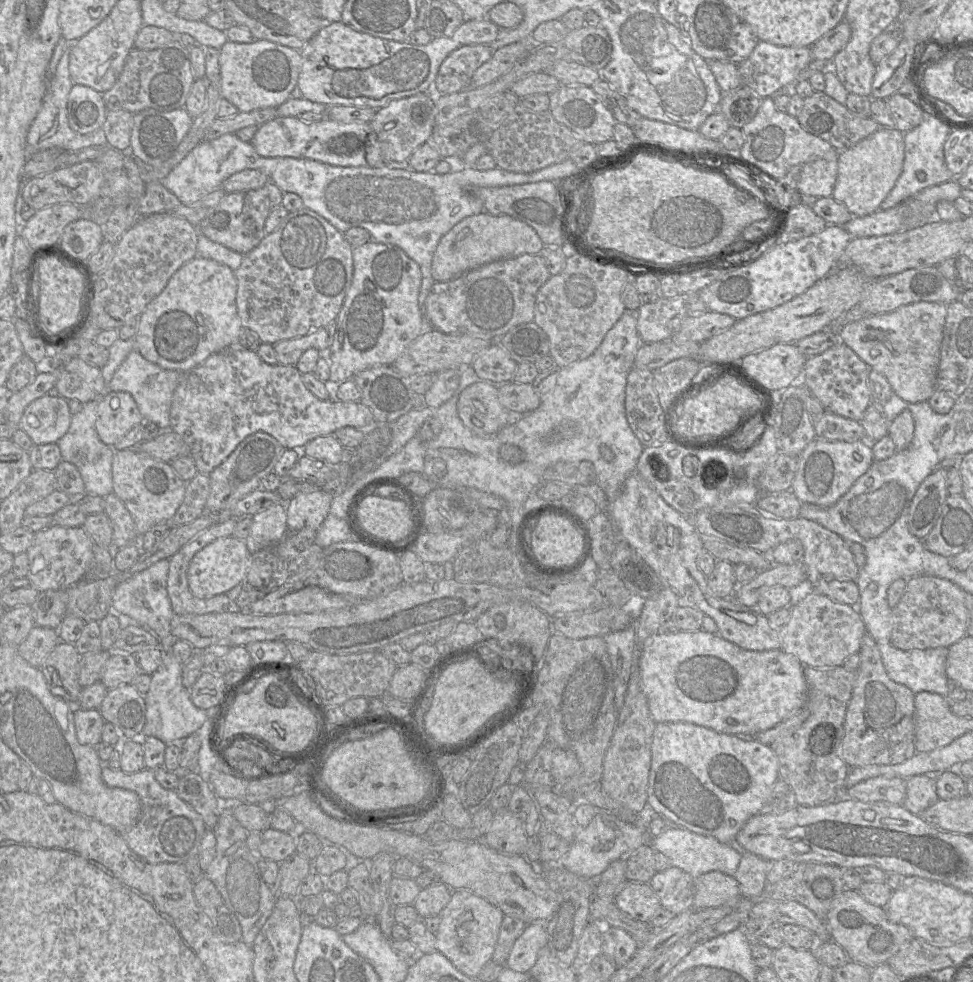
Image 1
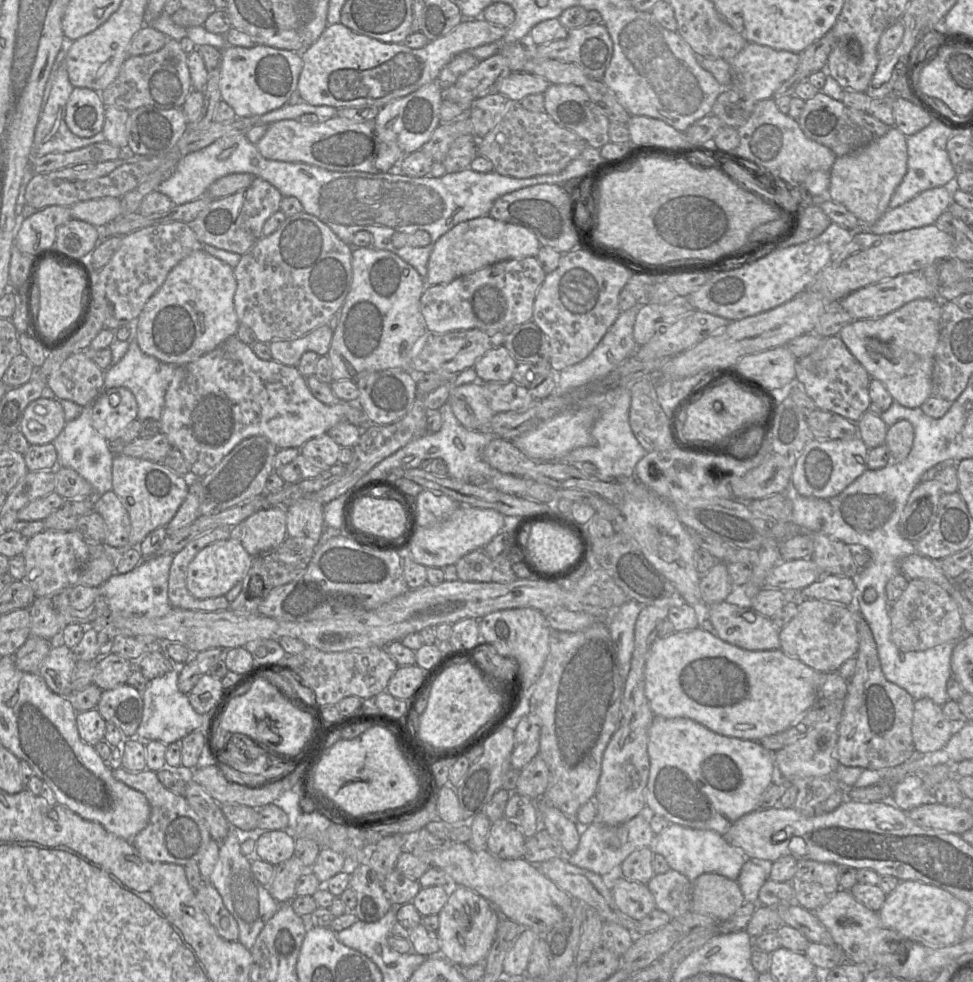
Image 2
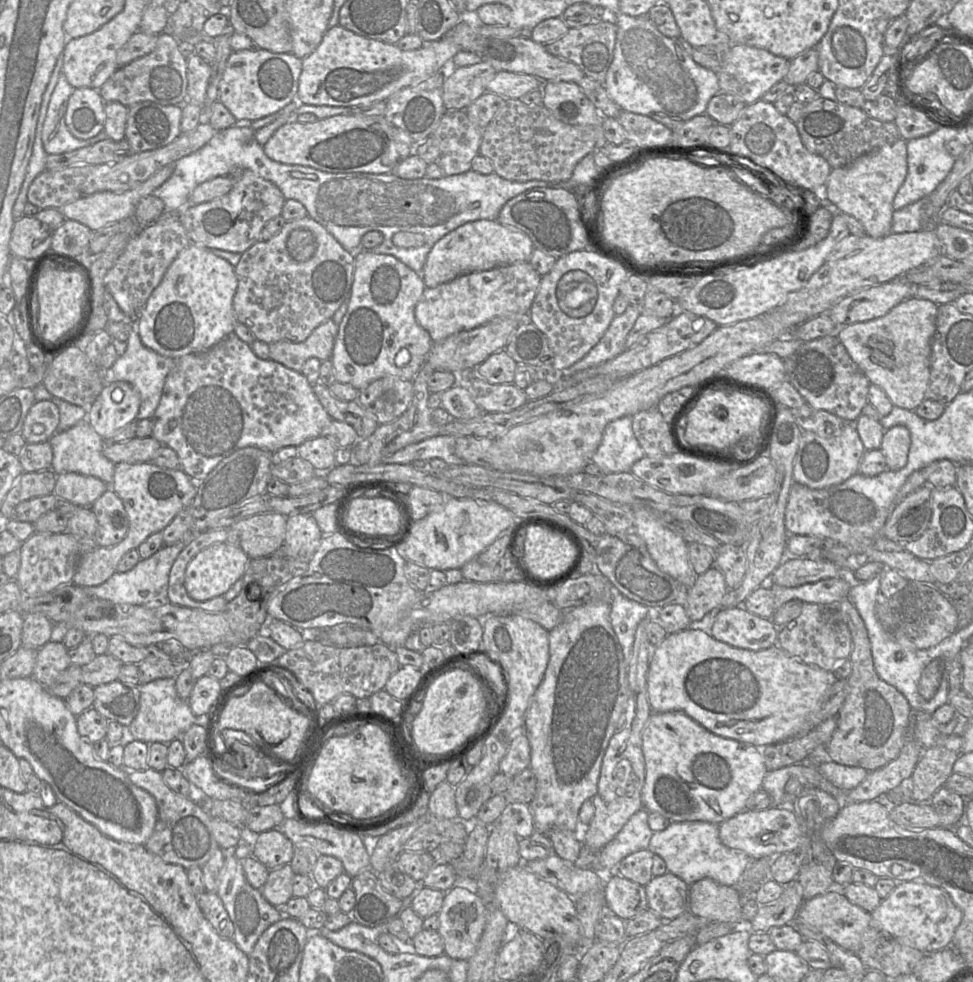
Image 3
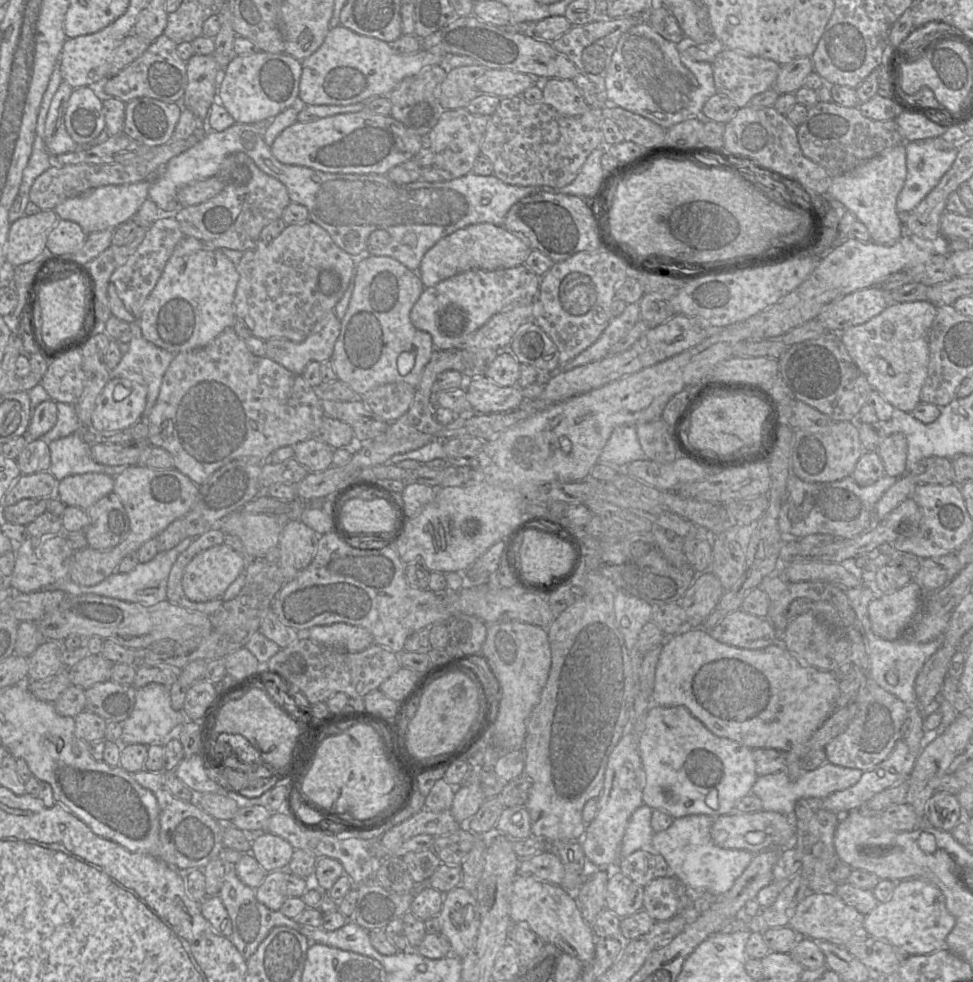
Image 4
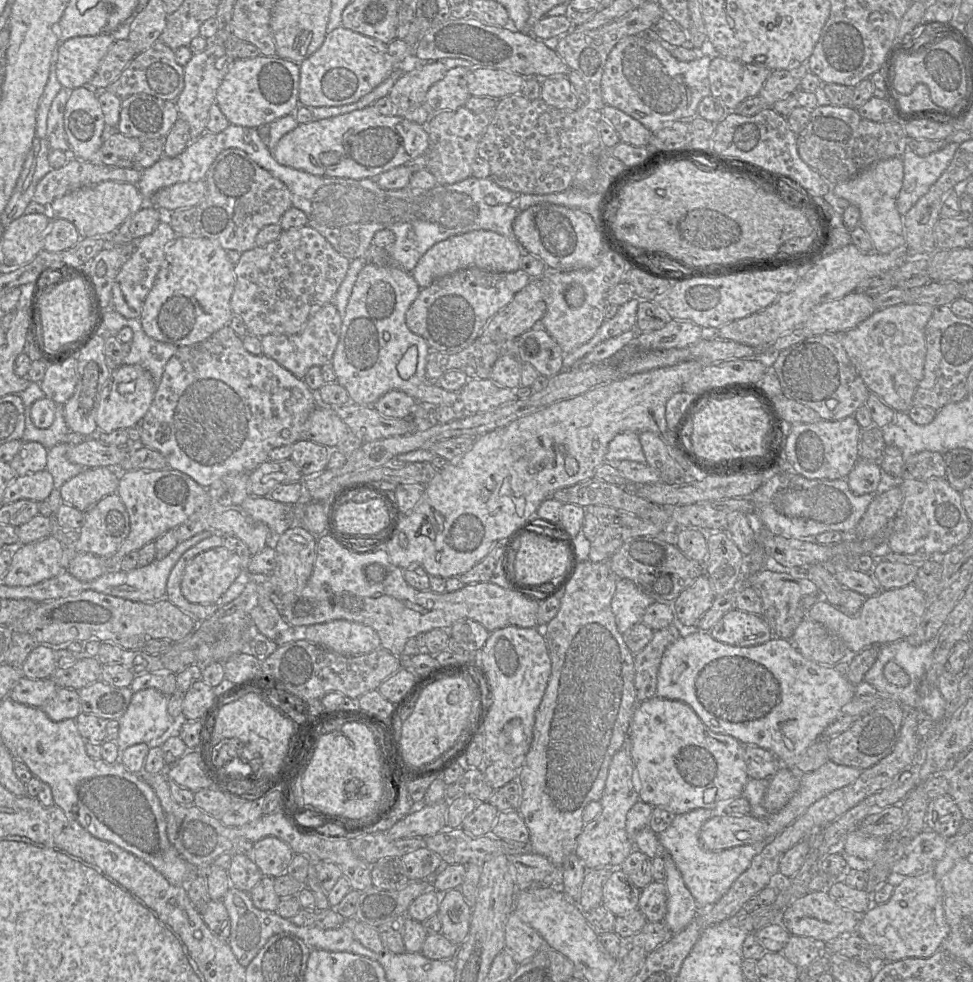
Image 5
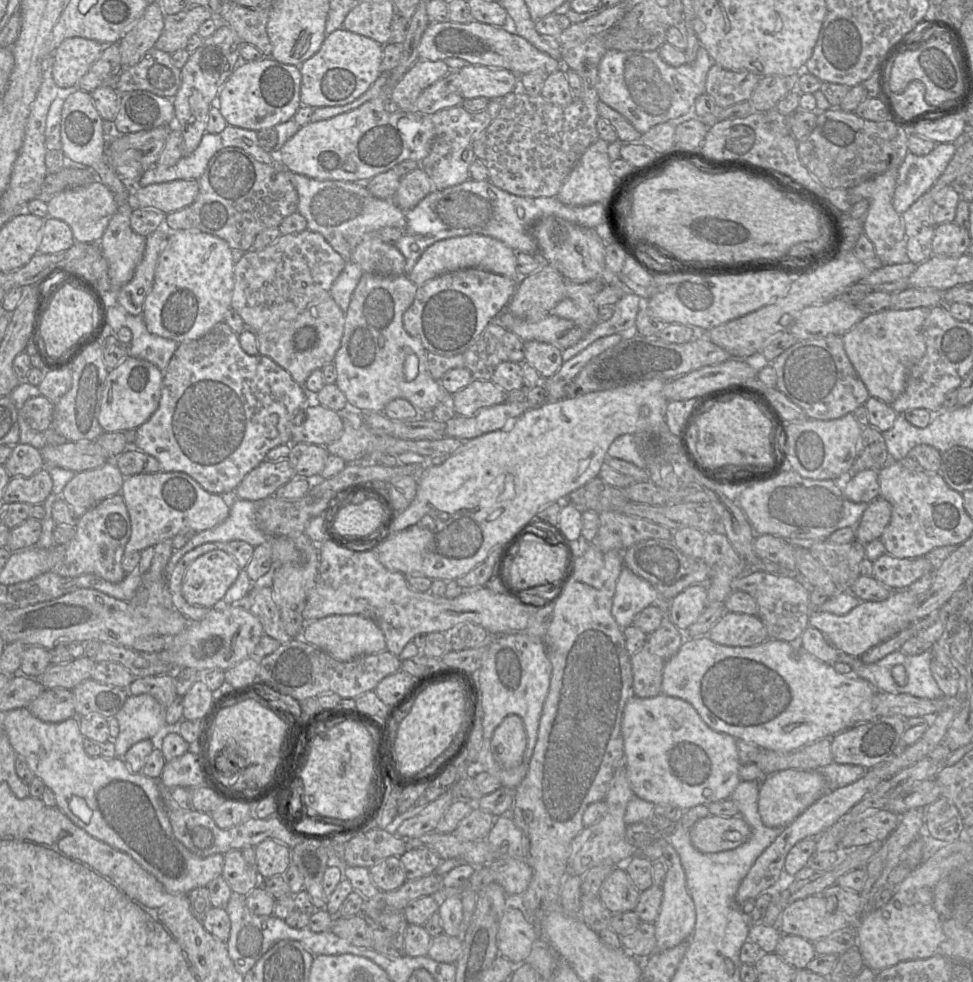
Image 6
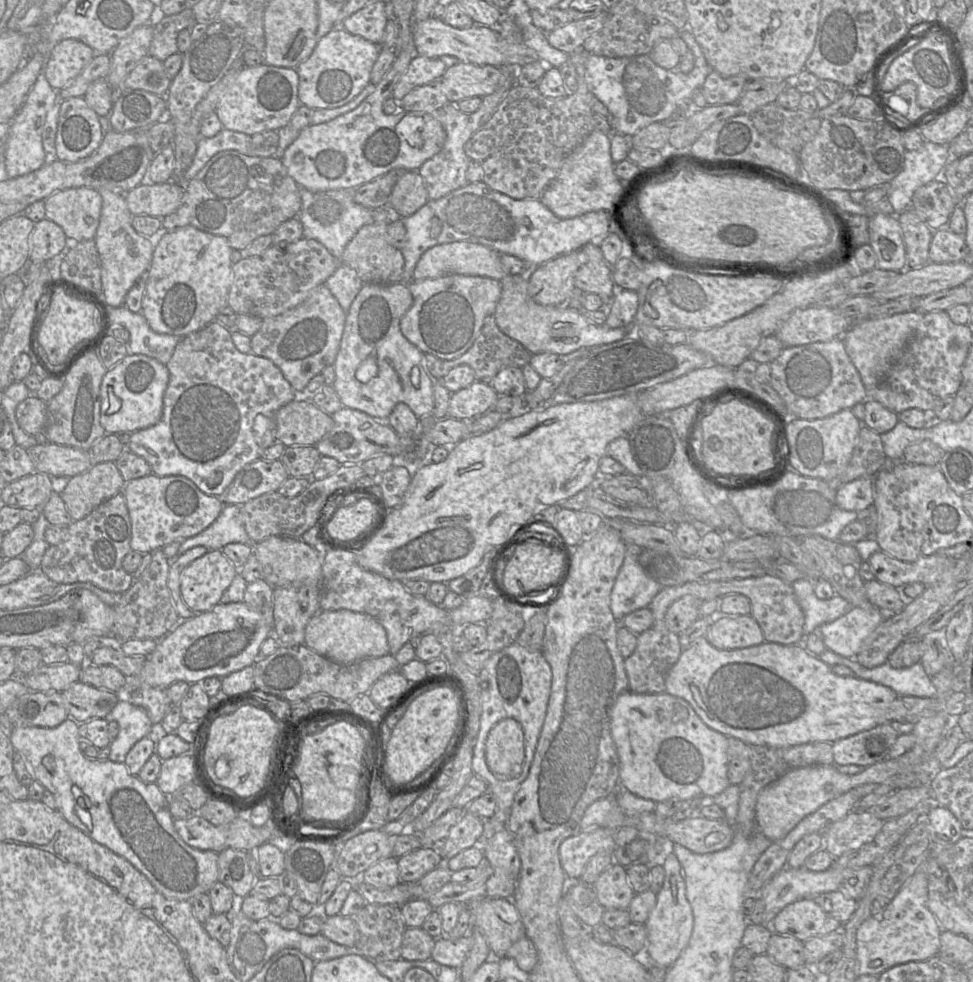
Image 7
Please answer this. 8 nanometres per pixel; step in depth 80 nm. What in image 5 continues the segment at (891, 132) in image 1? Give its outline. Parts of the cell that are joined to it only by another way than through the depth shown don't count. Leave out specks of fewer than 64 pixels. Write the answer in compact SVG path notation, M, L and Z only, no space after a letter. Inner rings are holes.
M895 157L874 162L855 178L834 185L833 190L837 197L846 199L851 205L860 209L860 225L869 234L875 252L887 254L900 246L906 245L903 216L896 206L903 178L903 160Z

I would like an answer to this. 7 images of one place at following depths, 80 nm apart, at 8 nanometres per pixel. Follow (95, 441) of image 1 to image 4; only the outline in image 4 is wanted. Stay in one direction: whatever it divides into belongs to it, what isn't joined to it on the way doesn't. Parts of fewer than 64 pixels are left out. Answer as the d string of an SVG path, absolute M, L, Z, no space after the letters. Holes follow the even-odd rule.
M76 433L53 440L48 446L51 457L49 471L58 482L67 476L88 472L105 473L115 477L117 470L121 469L93 460L90 455L91 445Z

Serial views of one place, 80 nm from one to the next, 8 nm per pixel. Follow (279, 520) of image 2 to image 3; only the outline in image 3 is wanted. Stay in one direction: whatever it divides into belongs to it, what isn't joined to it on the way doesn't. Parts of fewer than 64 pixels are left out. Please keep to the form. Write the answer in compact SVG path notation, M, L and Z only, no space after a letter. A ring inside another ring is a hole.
M275 512L256 514L242 519L230 528L240 533L240 547L250 559L271 556L286 535L287 517Z

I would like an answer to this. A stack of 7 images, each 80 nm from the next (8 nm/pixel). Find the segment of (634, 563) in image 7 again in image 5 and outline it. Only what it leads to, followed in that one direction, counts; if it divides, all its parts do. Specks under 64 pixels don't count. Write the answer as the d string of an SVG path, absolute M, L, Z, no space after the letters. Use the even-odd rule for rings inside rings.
M618 578L611 608L619 632L624 634L631 626L641 622L646 609L654 602L632 581Z

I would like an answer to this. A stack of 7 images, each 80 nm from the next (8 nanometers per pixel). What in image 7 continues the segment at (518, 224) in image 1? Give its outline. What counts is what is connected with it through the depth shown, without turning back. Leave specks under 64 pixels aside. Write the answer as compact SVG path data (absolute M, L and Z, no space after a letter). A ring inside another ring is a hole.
M455 241L438 244L428 249L421 256L414 270L413 281L438 278L451 274L482 276L501 281L507 274L503 269L500 257L500 253L479 243Z

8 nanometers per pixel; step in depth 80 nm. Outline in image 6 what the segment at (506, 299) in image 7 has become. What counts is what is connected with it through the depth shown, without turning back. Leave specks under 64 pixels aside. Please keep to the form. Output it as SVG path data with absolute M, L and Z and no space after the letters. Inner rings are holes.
M504 310L495 320L505 330L517 335L523 342L548 343L563 351L574 346L586 335L586 331L572 321L548 314L538 322L516 318Z

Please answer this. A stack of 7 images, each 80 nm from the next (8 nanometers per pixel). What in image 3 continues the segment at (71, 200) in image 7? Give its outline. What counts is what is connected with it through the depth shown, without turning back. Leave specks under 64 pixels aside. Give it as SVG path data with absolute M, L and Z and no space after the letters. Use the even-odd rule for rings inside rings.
M167 165L150 176L146 181L123 193L109 191L97 192L89 196L77 199L59 208L65 219L74 220L87 226L93 232L108 224L119 222L127 218L133 218L135 209L140 200L166 182L173 173L173 165Z

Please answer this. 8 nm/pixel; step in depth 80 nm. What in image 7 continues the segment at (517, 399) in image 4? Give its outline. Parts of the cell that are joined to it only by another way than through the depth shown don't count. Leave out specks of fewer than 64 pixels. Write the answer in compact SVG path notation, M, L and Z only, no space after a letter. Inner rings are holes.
M475 381L468 387L451 393L448 417L473 420L495 407L499 395L490 384Z

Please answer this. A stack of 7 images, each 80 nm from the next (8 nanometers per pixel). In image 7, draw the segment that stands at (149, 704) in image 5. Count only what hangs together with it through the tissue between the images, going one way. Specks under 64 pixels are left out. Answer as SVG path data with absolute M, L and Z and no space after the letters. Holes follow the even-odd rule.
M123 695L105 719L108 723L116 721L119 725L119 733L109 745L108 759L113 762L124 763L126 755L138 741L154 735L154 725L145 709L133 705Z

